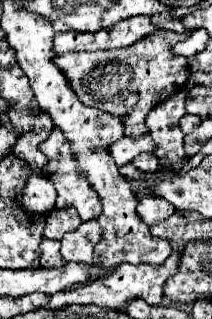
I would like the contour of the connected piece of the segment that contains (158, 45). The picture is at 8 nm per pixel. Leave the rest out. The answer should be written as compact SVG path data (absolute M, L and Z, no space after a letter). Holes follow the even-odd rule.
M156 30L128 48L96 50L96 52L66 52L54 58L60 72L66 76L70 88L78 100L86 106L100 108L112 116L120 116L124 126L142 126L144 116L160 102L178 92L188 80L188 68L184 56L170 56L170 48L176 42L186 40L186 34L170 30ZM138 94L136 106L124 110L124 98Z

